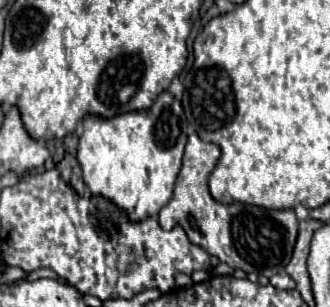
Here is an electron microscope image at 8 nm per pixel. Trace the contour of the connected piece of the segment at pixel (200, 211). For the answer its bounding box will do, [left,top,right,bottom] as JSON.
[159,134,299,278]

